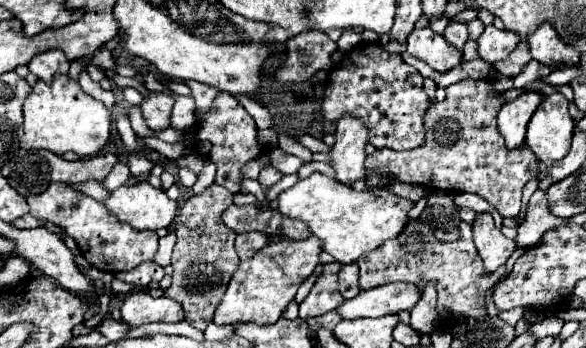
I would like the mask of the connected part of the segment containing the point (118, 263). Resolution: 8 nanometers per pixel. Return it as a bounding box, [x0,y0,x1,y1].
[27,183,159,273]

